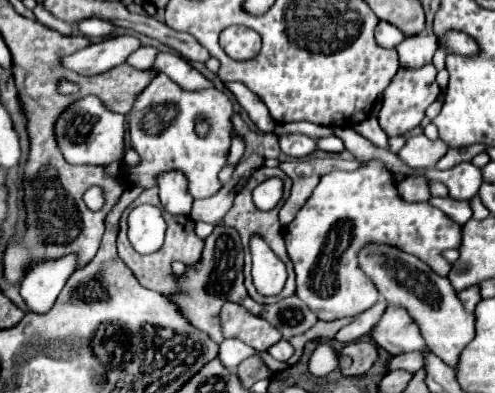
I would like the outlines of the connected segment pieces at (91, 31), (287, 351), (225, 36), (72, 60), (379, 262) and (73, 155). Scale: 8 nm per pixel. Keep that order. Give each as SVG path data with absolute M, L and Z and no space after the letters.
M85 19L77 27L85 37L111 37L115 31L111 23L101 21L101 19Z
M279 341L279 343L275 343L271 349L267 349L267 353L273 357L273 359L277 359L277 361L287 361L291 355L293 355L293 347L289 345L289 341Z
M231 25L221 31L219 43L233 59L251 59L261 49L261 37L253 29L243 25Z
M111 37L101 43L93 43L85 49L79 49L71 57L63 57L61 65L67 65L67 69L77 71L79 75L97 75L125 63L127 55L139 49L139 45L141 43L137 37Z
M365 245L359 251L359 269L363 269L389 305L407 309L411 319L419 325L427 347L437 357L447 361L447 365L455 367L461 349L467 345L467 341L471 341L471 337L475 337L475 319L463 309L449 279L437 275L415 255L407 255L391 245Z
M87 95L73 105L69 105L53 125L57 145L71 165L107 165L113 161L121 161L123 157L123 133L125 133L125 117L109 111L99 97Z

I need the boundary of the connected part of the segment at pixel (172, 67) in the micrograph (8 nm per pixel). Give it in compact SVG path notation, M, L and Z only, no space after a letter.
M159 53L155 57L155 63L151 67L155 73L165 73L169 79L173 79L181 89L195 91L195 89L205 89L213 87L209 79L205 79L197 69L193 69L183 57L173 55L173 53Z

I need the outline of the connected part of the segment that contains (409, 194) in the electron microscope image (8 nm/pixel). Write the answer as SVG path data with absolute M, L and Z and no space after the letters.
M411 175L409 179L401 181L399 183L399 197L405 201L427 201L431 197L429 187L427 187L427 179Z

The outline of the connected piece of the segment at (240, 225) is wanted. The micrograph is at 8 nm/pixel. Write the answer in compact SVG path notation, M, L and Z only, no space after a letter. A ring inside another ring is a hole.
M259 167L255 173L253 173L253 177L247 181L247 185L237 193L237 197L235 197L235 203L233 203L233 207L229 209L229 213L223 217L223 225L229 225L229 227L235 227L237 231L239 231L239 236L241 239L241 244L244 251L244 269L243 275L245 275L245 287L247 287L247 293L249 293L249 297L253 299L253 301L257 301L257 303L261 303L261 305L267 305L267 303L275 303L275 301L281 301L283 297L289 297L289 295L293 295L295 293L295 273L293 273L293 263L289 261L289 257L287 257L287 251L285 251L285 243L283 243L283 227L281 227L281 223L279 223L279 209L281 209L281 205L283 205L283 201L287 199L287 195L289 195L289 189L291 189L291 179L281 171L281 169L269 169L269 167ZM269 177L281 177L283 179L283 183L285 183L285 189L283 189L283 199L281 199L281 203L275 207L275 209L271 209L271 211L259 211L255 205L253 205L253 201L251 201L251 191L261 183L261 181L265 181L265 179L269 179ZM255 233L259 233L263 239L265 239L265 243L271 247L271 251L285 263L285 267L287 267L287 273L289 273L289 277L287 277L287 283L285 283L285 287L283 287L283 291L277 295L277 297L273 297L273 299L267 299L267 297L261 297L257 291L255 291L255 287L253 287L253 283L251 283L251 268L252 268L252 260L251 254L249 251L249 239Z

